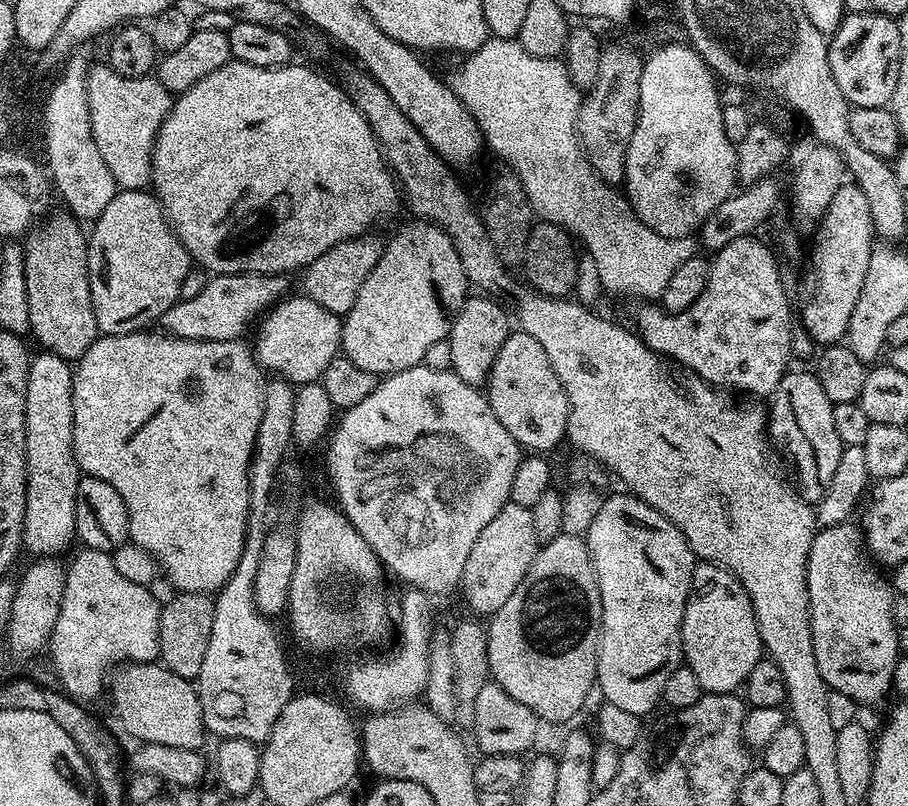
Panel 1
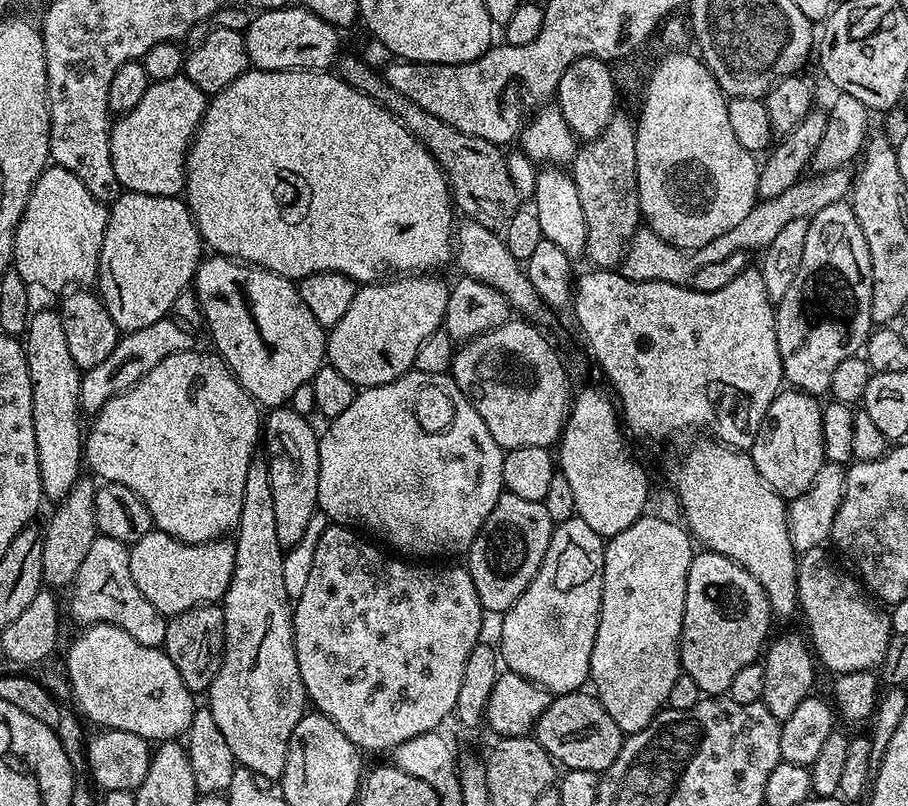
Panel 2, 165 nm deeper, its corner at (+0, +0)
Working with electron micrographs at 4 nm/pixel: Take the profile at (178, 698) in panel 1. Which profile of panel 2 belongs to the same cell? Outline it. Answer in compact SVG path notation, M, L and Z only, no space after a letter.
M94 624L85 627L81 632L84 633L68 648L68 680L72 683L72 696L76 699L77 704L75 704L75 707L79 709L85 717L88 715L94 723L100 724L96 726L99 726L101 729L107 730L113 728L114 730L122 730L130 734L138 734L143 740L149 742L172 742L187 733L198 704L197 701L192 701L195 700L194 693L186 686L186 682L182 682L182 674L178 674L178 670L174 670L174 662L170 662L170 658L164 652L163 647L151 648L150 646L142 646L142 642L134 642L134 638L130 638L130 634L126 634L124 628L119 628L113 624Z

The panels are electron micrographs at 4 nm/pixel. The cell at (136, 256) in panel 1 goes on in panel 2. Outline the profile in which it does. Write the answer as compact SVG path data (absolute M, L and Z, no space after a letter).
M121 191L120 197L112 201L108 210L98 277L98 295L121 333L142 330L142 326L154 326L154 322L165 319L171 313L178 294L193 283L202 259L200 248L200 231L196 228L192 211L180 196Z

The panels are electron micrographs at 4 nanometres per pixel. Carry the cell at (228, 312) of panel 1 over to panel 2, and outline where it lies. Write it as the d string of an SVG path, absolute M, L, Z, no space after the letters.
M172 318L154 322L154 326L142 326L142 330L123 333L117 339L114 350L110 350L110 358L98 362L98 366L87 369L81 375L81 409L89 414L100 412L102 406L106 406L110 398L114 398L119 392L125 392L130 386L137 384L146 373L154 370L154 366L158 366L158 362L162 362L162 358L170 354L193 351L191 334L193 333L185 325Z

